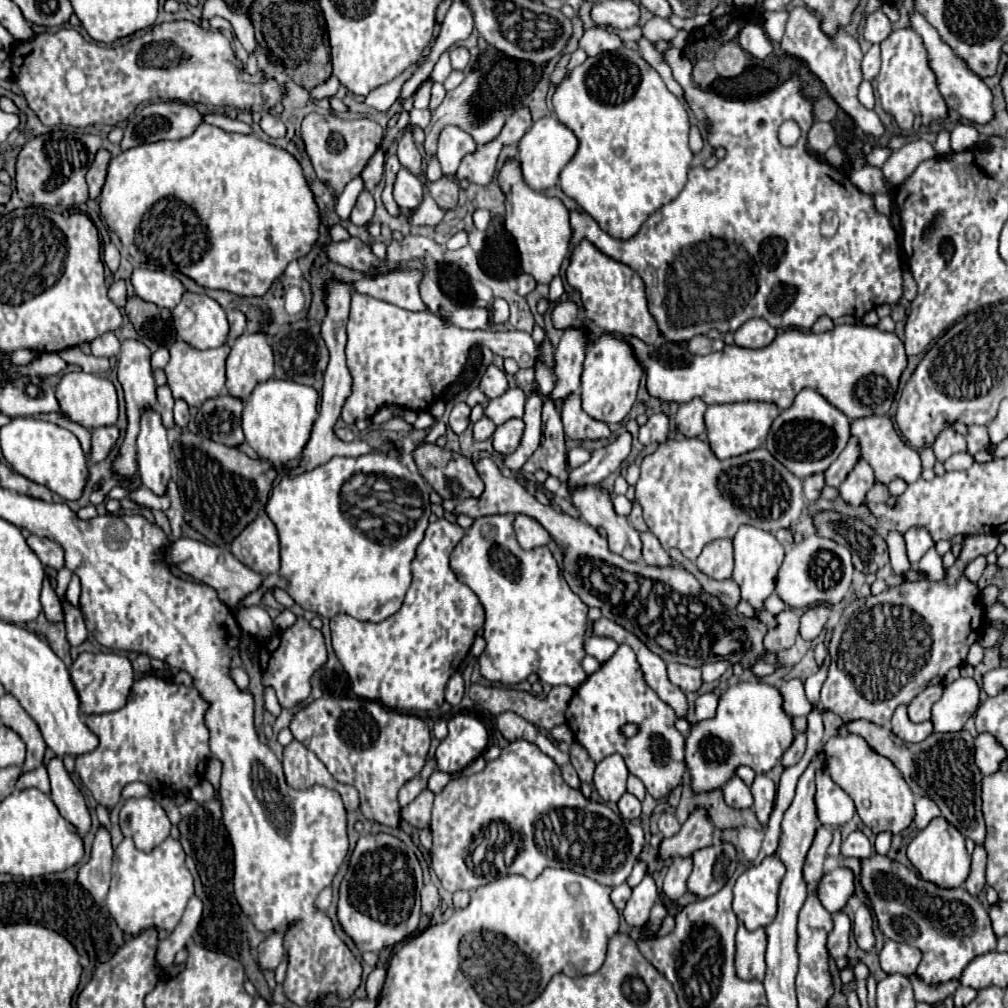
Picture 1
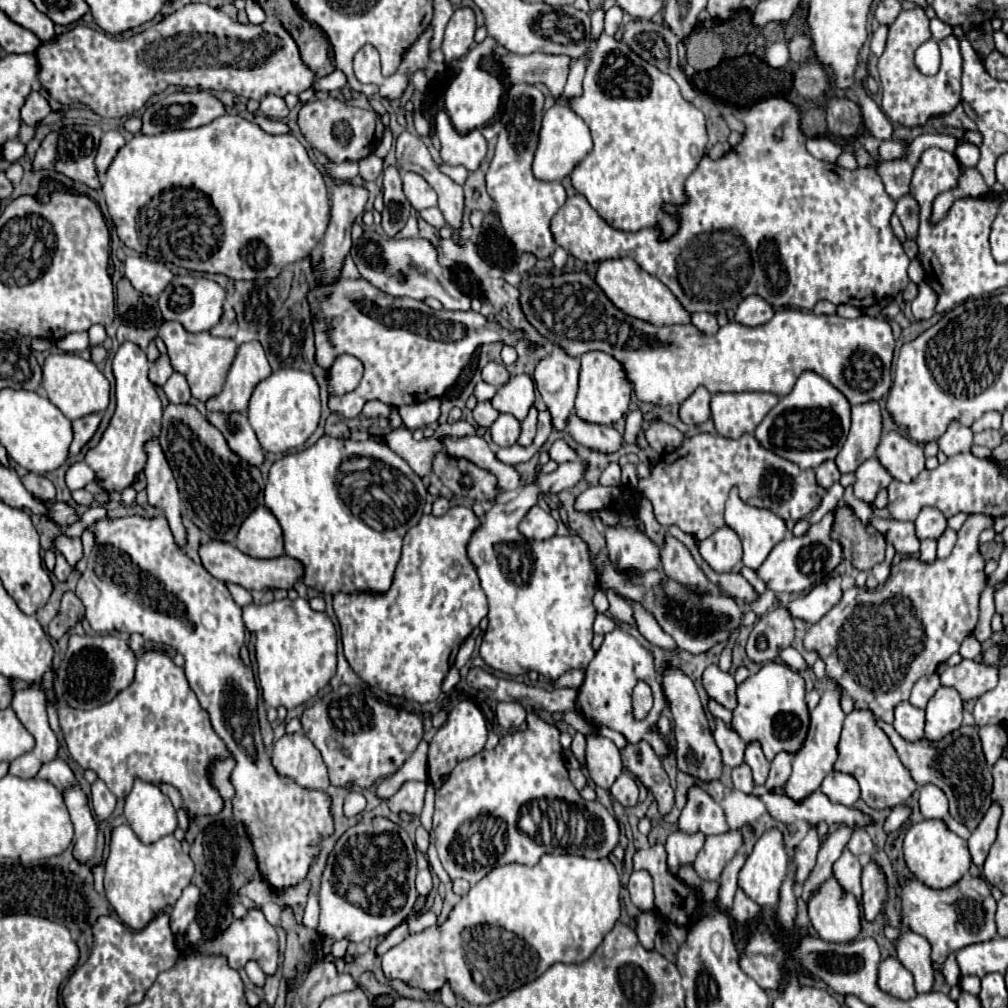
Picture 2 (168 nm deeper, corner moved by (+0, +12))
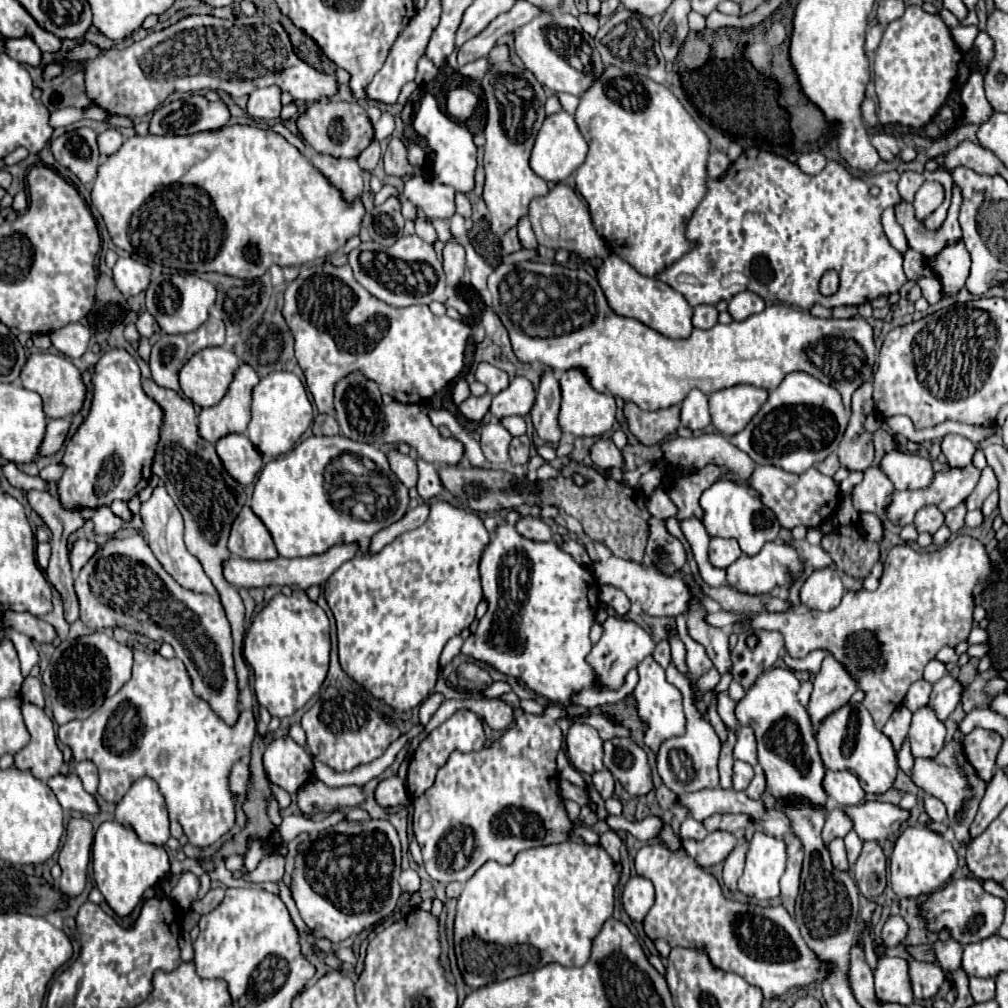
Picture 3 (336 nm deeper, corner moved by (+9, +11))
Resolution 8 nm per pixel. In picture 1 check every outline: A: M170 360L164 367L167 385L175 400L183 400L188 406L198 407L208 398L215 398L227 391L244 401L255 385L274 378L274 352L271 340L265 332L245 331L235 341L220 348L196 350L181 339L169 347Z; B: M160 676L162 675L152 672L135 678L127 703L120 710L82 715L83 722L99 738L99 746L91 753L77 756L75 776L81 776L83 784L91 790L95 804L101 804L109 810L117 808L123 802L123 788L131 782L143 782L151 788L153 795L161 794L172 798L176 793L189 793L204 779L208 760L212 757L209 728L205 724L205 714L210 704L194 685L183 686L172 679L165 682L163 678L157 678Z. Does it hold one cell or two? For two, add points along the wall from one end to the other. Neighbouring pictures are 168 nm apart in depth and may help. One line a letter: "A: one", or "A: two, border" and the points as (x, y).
A: two, border (229, 344), (229, 352), (225, 359), (225, 389)
B: one

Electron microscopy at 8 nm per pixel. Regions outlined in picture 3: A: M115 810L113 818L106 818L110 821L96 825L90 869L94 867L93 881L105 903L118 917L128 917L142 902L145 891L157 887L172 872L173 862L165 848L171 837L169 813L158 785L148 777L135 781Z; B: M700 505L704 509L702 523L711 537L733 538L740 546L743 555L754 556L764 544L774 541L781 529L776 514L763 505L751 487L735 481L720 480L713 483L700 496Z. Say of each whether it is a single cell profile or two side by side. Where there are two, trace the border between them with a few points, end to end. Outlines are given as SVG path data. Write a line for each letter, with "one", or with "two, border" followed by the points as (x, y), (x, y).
A: two, border (113, 818), (128, 827), (139, 840), (164, 846)
B: one

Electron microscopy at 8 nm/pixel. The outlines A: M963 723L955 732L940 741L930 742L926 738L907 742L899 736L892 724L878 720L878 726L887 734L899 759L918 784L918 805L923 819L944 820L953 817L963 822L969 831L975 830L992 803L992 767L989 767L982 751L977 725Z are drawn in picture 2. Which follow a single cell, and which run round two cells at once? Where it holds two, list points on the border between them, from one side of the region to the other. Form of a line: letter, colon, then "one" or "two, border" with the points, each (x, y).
A: two, border (918, 787), (924, 783), (937, 785), (947, 798), (947, 808), (950, 816)

